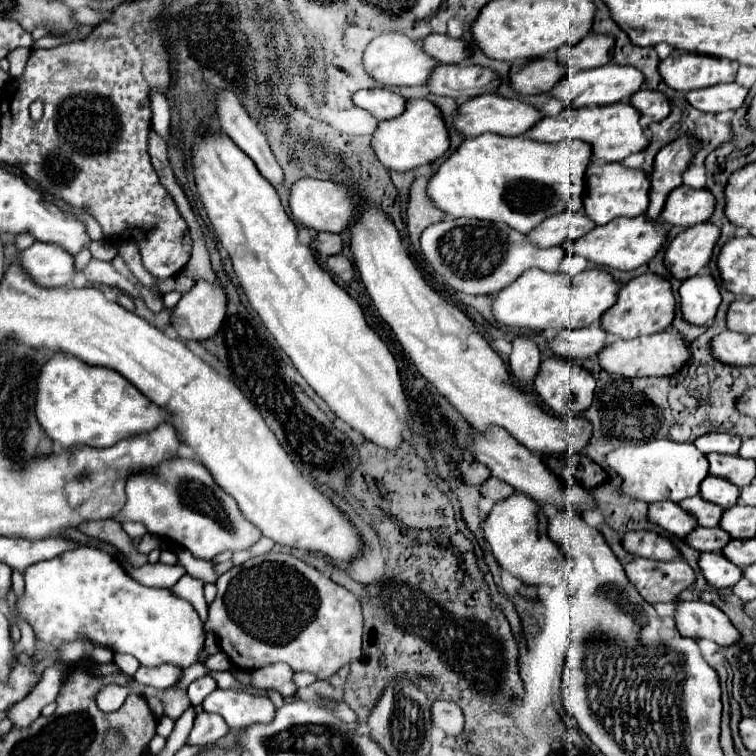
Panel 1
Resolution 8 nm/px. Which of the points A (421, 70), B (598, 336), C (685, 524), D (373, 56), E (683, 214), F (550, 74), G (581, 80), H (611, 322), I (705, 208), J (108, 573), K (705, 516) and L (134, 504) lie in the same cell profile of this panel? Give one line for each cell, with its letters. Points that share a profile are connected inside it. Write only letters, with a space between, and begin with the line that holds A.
A D
B
C
E I
F
G
H
J
K
L

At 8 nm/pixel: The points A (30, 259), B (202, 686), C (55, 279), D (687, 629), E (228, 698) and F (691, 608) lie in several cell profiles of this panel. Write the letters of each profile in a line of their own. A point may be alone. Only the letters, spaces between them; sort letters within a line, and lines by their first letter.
A C
B
D F
E

